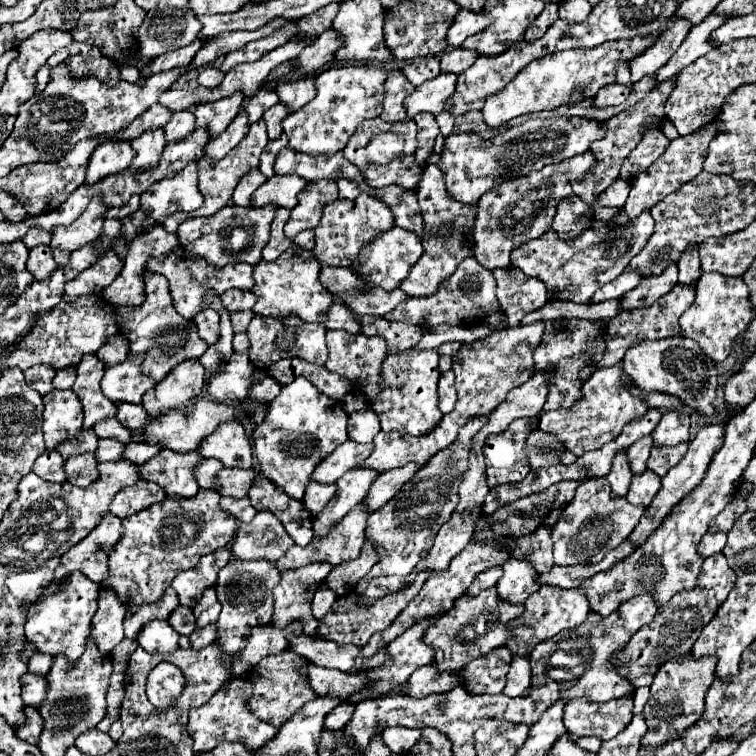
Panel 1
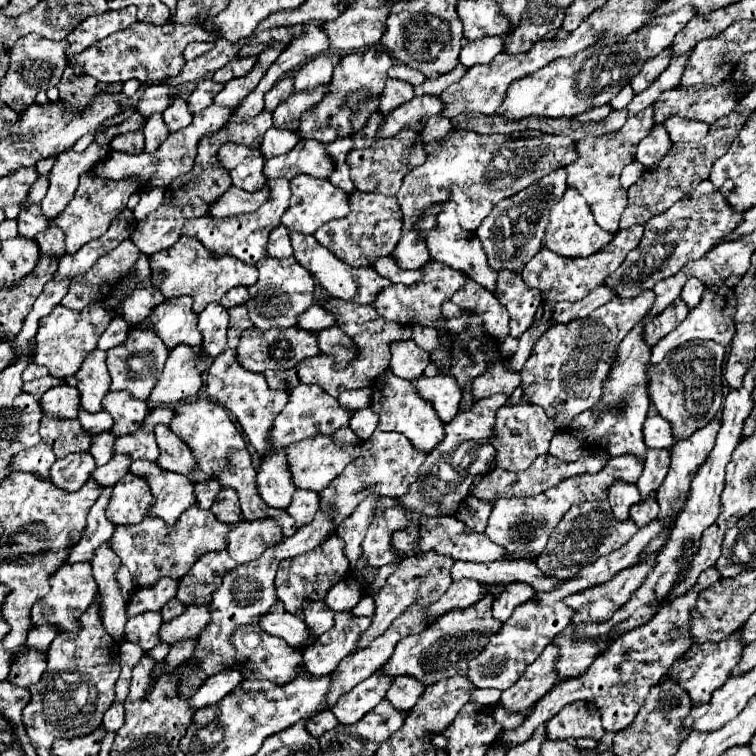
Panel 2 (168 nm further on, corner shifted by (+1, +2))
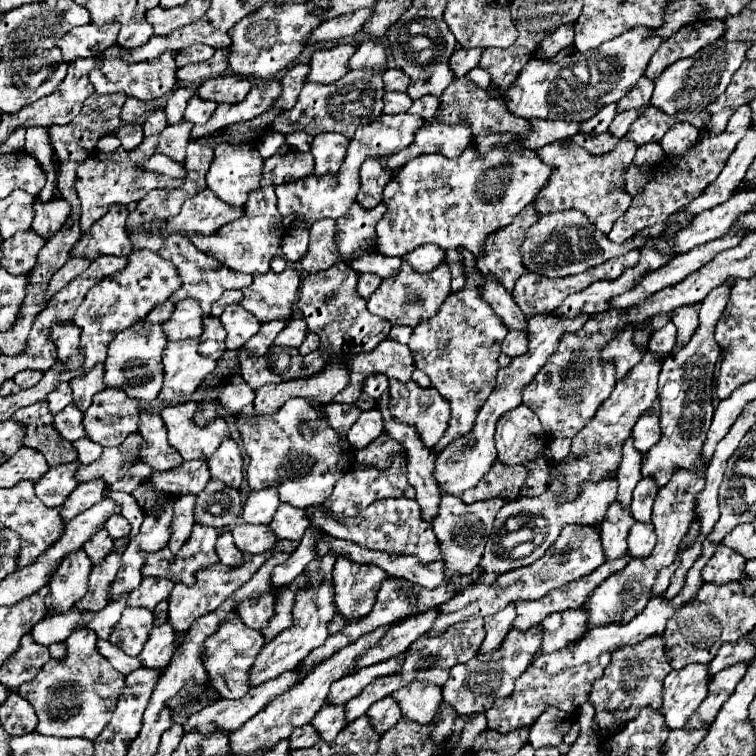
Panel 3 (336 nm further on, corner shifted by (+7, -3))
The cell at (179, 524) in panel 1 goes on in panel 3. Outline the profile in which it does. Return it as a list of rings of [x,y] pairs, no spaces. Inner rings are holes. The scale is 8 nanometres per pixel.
[[[195,523],[189,541],[179,549],[179,553],[169,553],[169,549],[159,549],[157,553],[145,555],[145,565],[141,569],[143,577],[165,577],[173,583],[193,585],[195,573],[203,567],[217,563],[215,543],[217,529]]]

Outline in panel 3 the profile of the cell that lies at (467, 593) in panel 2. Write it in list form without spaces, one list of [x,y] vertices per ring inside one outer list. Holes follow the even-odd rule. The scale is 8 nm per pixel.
[[[429,609],[429,613],[421,613],[421,617],[409,617],[401,623],[393,625],[391,631],[375,647],[371,647],[363,657],[357,659],[357,669],[397,657],[417,637],[425,635],[429,631],[429,625],[433,625],[435,619],[437,619],[437,609]]]

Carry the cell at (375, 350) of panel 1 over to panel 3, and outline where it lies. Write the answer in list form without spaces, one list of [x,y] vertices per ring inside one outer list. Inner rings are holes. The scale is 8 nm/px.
[[[307,333],[303,345],[299,347],[299,353],[301,355],[309,355],[309,353],[317,351],[317,347],[319,347],[319,335],[317,333]]]

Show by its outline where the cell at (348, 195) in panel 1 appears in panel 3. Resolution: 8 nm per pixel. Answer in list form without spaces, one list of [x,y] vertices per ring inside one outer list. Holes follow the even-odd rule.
[[[339,133],[317,135],[311,145],[311,153],[315,157],[315,175],[337,177],[347,153],[347,145],[349,145],[349,139],[341,137]]]

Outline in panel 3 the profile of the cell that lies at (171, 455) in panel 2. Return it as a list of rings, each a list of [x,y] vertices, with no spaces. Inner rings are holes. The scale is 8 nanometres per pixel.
[[[141,413],[139,433],[143,435],[141,445],[141,461],[151,465],[155,471],[169,471],[181,465],[181,457],[167,443],[165,423],[155,413]]]

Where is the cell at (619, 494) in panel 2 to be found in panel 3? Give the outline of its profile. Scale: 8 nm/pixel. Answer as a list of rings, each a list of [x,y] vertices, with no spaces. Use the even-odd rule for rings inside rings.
[[[613,501],[601,523],[601,543],[609,559],[619,559],[627,551],[627,533],[633,525],[629,509],[621,509],[619,501]]]

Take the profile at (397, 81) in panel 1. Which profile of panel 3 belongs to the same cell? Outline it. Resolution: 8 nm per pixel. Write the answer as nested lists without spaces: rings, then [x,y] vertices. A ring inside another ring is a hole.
[[[385,93],[383,103],[383,113],[405,113],[413,101],[407,93]]]

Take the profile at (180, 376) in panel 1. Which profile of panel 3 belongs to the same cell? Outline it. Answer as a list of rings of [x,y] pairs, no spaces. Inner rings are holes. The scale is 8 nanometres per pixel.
[[[199,339],[187,341],[171,341],[163,353],[163,387],[159,393],[159,401],[165,403],[181,403],[189,401],[195,389],[203,383],[203,379],[215,371],[215,361],[199,355],[197,351]]]

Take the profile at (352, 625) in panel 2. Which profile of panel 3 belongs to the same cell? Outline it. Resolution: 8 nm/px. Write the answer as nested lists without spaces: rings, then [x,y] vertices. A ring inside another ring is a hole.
[[[295,667],[295,669],[289,669],[287,673],[283,673],[281,677],[275,677],[271,679],[269,683],[265,681],[265,685],[257,685],[253,687],[245,697],[237,699],[237,701],[225,701],[223,697],[219,697],[217,701],[213,701],[213,705],[207,705],[205,709],[201,709],[201,713],[193,713],[193,717],[189,717],[189,721],[185,721],[185,731],[191,731],[191,729],[197,729],[205,735],[209,735],[213,729],[227,729],[227,731],[235,731],[239,729],[245,721],[249,721],[255,713],[259,713],[269,701],[281,697],[281,693],[285,693],[285,689],[291,689],[297,681],[305,679],[307,673],[301,673],[301,667]]]

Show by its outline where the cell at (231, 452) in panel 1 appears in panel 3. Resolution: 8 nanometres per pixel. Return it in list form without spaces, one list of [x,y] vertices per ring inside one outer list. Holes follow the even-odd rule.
[[[187,401],[169,405],[161,411],[161,419],[165,421],[169,433],[169,443],[181,453],[185,461],[207,461],[221,445],[221,441],[231,435],[229,421],[221,415],[201,427],[195,425],[193,415],[197,413],[197,409],[197,401]]]

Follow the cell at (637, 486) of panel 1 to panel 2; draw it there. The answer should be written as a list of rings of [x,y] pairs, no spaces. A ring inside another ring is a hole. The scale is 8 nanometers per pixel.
[[[651,496],[651,500],[645,500],[641,504],[637,504],[635,508],[631,508],[631,520],[637,524],[637,528],[647,526],[649,522],[653,522],[659,514],[659,504],[655,500],[655,496]]]

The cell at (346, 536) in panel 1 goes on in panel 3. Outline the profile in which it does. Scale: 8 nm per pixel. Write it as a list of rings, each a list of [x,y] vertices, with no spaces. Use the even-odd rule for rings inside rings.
[[[327,553],[325,557],[313,559],[305,567],[305,573],[313,573],[313,571],[323,573],[321,585],[309,585],[309,589],[301,589],[301,593],[297,593],[297,599],[293,605],[293,625],[289,629],[281,631],[273,641],[269,641],[261,649],[259,657],[255,659],[255,665],[251,667],[251,683],[253,685],[261,685],[261,683],[285,673],[287,669],[297,667],[309,655],[309,651],[313,651],[315,647],[325,643],[325,639],[329,637],[327,623],[337,613],[337,609],[333,609],[333,577],[331,577],[333,565],[335,565],[335,557],[331,553]]]

